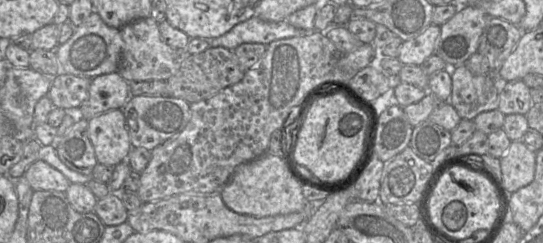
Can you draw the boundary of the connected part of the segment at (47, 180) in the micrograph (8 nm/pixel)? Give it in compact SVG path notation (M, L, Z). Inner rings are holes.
M41 159L33 162L26 169L23 177L33 191L55 190L65 192L71 184L59 170Z

